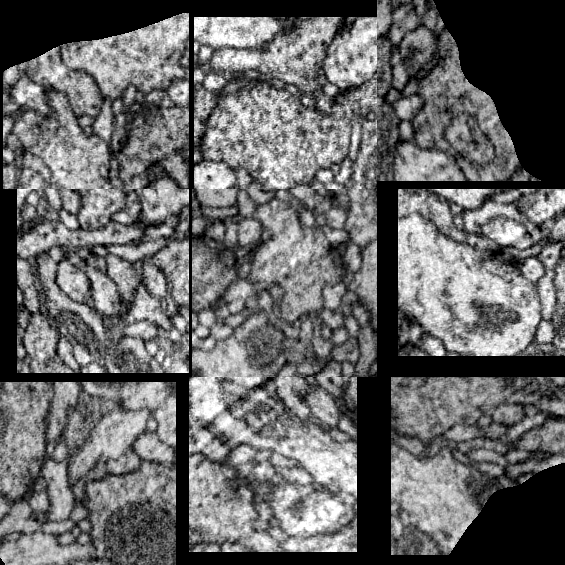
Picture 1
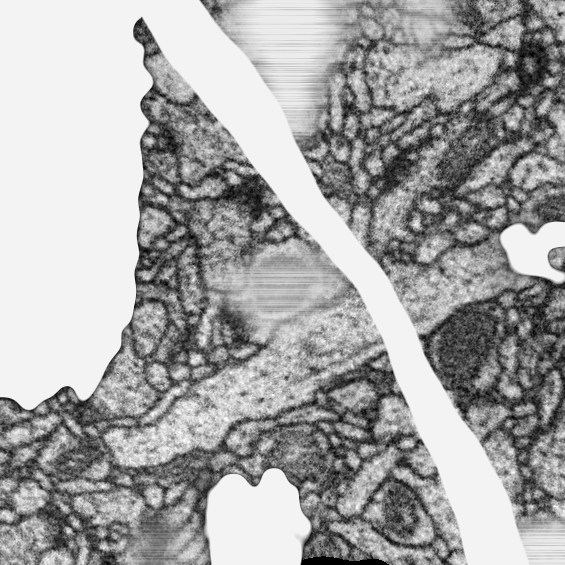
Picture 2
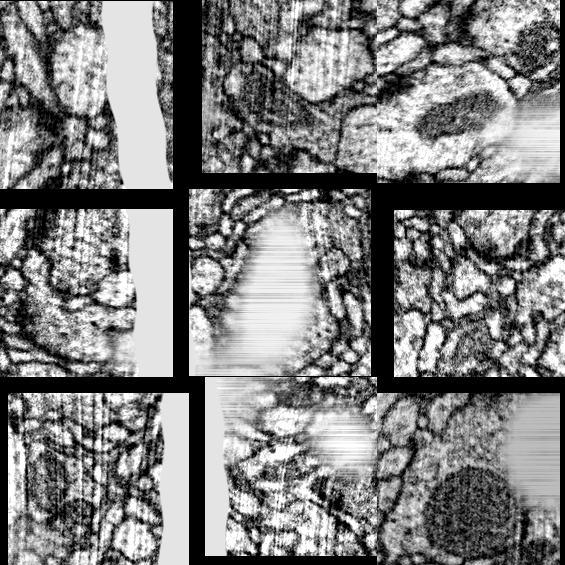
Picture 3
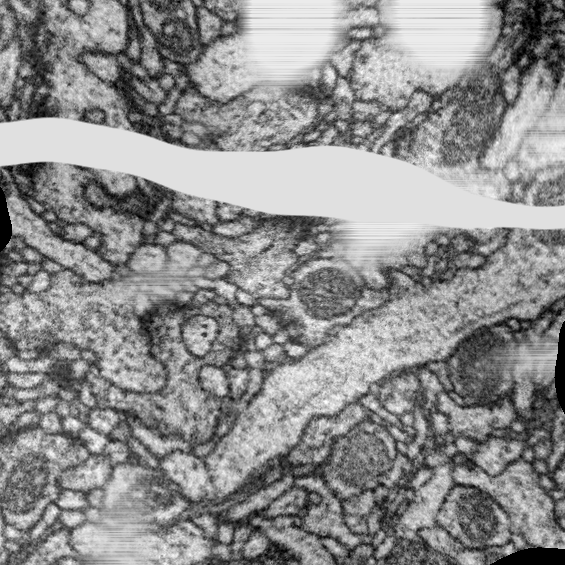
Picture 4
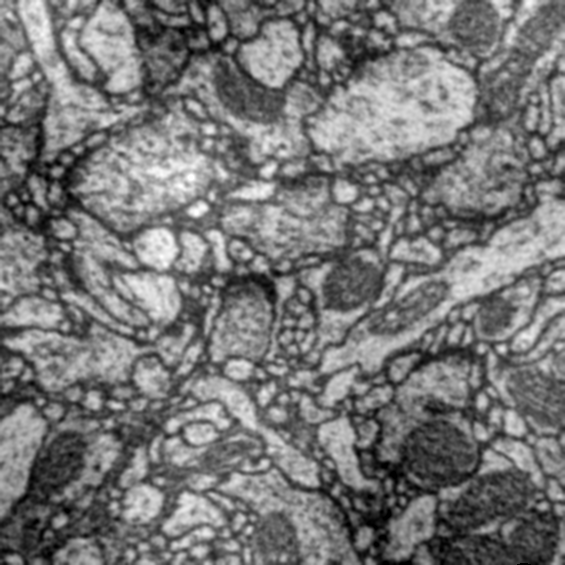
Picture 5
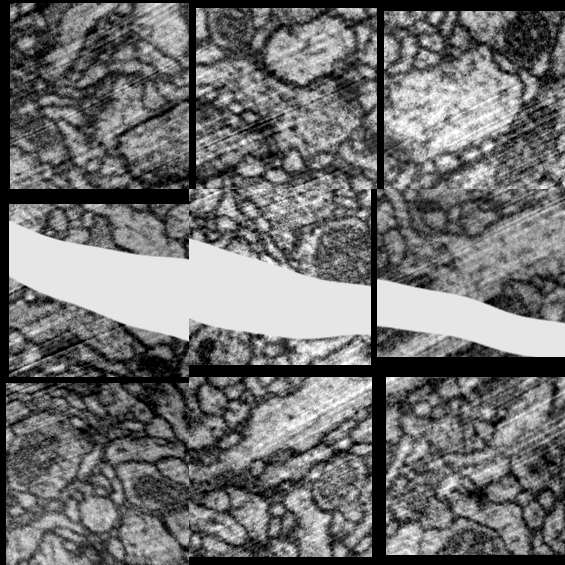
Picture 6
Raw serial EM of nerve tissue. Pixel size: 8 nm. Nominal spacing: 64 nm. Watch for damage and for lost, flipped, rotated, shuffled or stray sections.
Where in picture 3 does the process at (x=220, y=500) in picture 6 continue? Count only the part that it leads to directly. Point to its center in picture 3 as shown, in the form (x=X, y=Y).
(x=278, y=501)

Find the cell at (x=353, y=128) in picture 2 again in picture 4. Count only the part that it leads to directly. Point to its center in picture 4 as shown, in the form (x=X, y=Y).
(x=343, y=112)

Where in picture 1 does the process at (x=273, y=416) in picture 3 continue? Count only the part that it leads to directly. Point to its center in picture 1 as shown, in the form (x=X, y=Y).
(x=107, y=301)

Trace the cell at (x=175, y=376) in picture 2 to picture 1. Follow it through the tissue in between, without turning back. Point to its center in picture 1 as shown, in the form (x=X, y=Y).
(x=145, y=331)

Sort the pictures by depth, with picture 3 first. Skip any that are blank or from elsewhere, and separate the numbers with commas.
3, 1, 5, 6, 4, 2

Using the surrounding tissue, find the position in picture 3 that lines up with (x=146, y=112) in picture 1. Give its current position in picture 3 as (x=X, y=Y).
(x=21, y=314)

